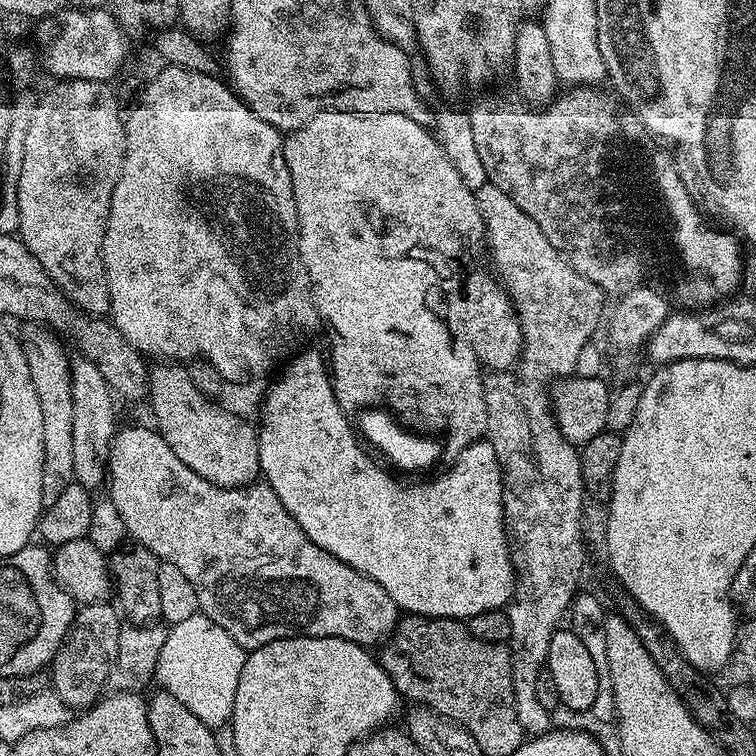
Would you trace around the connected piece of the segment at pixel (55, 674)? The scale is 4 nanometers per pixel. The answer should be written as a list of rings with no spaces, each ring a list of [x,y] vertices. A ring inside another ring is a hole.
[[[111,603],[85,604],[77,611],[64,645],[56,651],[50,665],[50,687],[73,710],[87,710],[105,691],[110,666],[118,654],[118,634],[122,616]]]

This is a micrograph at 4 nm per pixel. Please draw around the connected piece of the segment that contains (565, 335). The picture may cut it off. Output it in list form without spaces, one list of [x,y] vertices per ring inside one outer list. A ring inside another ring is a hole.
[[[484,182],[481,188],[475,189],[476,201],[480,207],[480,213],[484,216],[484,234],[486,237],[487,247],[490,249],[490,264],[494,269],[495,275],[498,277],[503,289],[507,292],[508,297],[512,300],[512,306],[516,309],[516,315],[520,317],[520,357],[514,370],[500,370],[483,381],[483,402],[488,407],[488,431],[486,438],[494,446],[494,454],[498,454],[498,462],[500,470],[504,478],[504,530],[508,534],[508,547],[512,550],[512,569],[516,571],[516,590],[507,605],[506,611],[510,618],[510,651],[512,654],[512,685],[514,686],[514,706],[518,714],[518,722],[522,722],[525,733],[529,737],[540,736],[542,733],[549,731],[553,727],[554,721],[551,720],[550,710],[546,706],[542,706],[542,702],[538,702],[538,690],[536,682],[538,674],[545,671],[548,655],[550,654],[550,638],[561,627],[560,619],[565,619],[566,613],[572,607],[572,597],[577,595],[578,587],[576,583],[580,580],[580,575],[584,572],[584,532],[580,529],[580,519],[584,516],[584,500],[586,501],[586,493],[584,491],[584,483],[582,482],[582,466],[580,465],[580,454],[577,445],[571,444],[562,434],[562,430],[558,430],[556,420],[552,416],[552,397],[550,389],[553,387],[557,378],[563,378],[573,375],[576,371],[576,363],[578,362],[578,354],[582,350],[582,346],[586,346],[593,339],[592,336],[596,332],[596,327],[601,327],[602,317],[606,312],[606,304],[604,308],[604,300],[606,293],[598,286],[594,286],[594,282],[590,282],[590,278],[582,278],[582,274],[578,274],[578,270],[574,270],[574,266],[570,266],[570,262],[566,262],[566,258],[558,250],[554,250],[554,246],[550,246],[550,238],[546,238],[546,234],[542,234],[542,230],[538,226],[538,222],[534,222],[534,218],[530,218],[530,214],[526,214],[526,210],[522,210],[518,206],[518,202],[514,202],[506,194],[502,194],[502,190],[498,190],[498,186]]]

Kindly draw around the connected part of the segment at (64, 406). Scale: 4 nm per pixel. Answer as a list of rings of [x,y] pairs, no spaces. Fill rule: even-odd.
[[[28,326],[22,335],[22,347],[24,350],[24,357],[26,362],[30,366],[30,378],[34,378],[34,390],[38,390],[38,406],[42,406],[42,450],[44,451],[44,457],[42,458],[42,502],[44,507],[48,508],[53,506],[54,502],[57,501],[58,496],[65,490],[66,486],[74,480],[74,394],[72,393],[72,360],[68,352],[64,349],[64,344],[59,340],[56,335],[53,334],[47,327],[44,326]]]

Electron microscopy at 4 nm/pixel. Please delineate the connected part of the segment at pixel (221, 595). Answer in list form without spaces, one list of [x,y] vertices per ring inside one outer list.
[[[132,424],[129,428],[121,427],[117,431],[116,436],[112,439],[112,453],[108,456],[106,496],[118,508],[122,521],[125,522],[127,535],[135,543],[150,549],[155,556],[160,557],[163,563],[178,566],[178,570],[182,570],[182,574],[186,574],[186,578],[190,578],[190,583],[194,585],[194,590],[198,594],[200,612],[209,616],[214,622],[218,622],[218,626],[222,626],[222,630],[226,630],[226,634],[233,636],[246,650],[266,646],[266,642],[274,642],[291,636],[342,638],[355,644],[380,646],[396,629],[398,609],[396,603],[390,598],[390,594],[386,594],[386,590],[382,590],[382,586],[378,586],[378,582],[366,578],[361,572],[351,568],[346,562],[334,558],[334,554],[322,550],[322,546],[314,543],[304,533],[302,526],[298,526],[296,519],[288,513],[286,506],[282,506],[282,498],[278,498],[278,494],[274,494],[274,490],[267,482],[243,484],[241,488],[223,488],[218,484],[212,484],[211,481],[196,474],[190,466],[186,466],[186,462],[182,462],[182,458],[178,458],[178,454],[174,454],[174,450],[170,450],[166,438],[162,438],[155,427],[139,428],[138,425]]]

